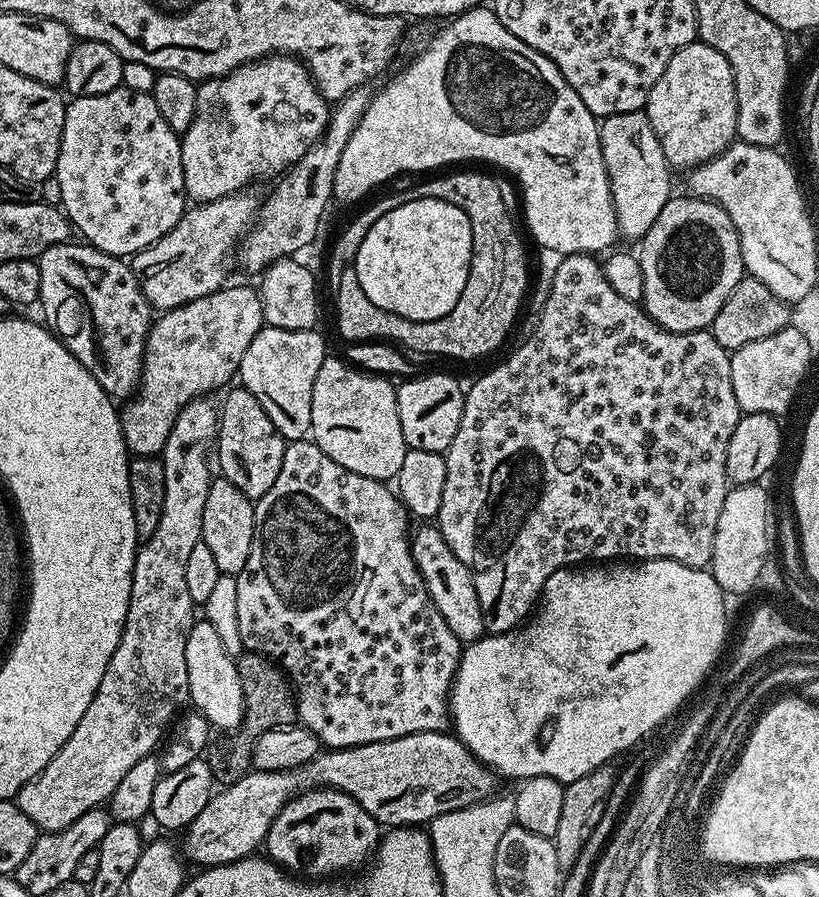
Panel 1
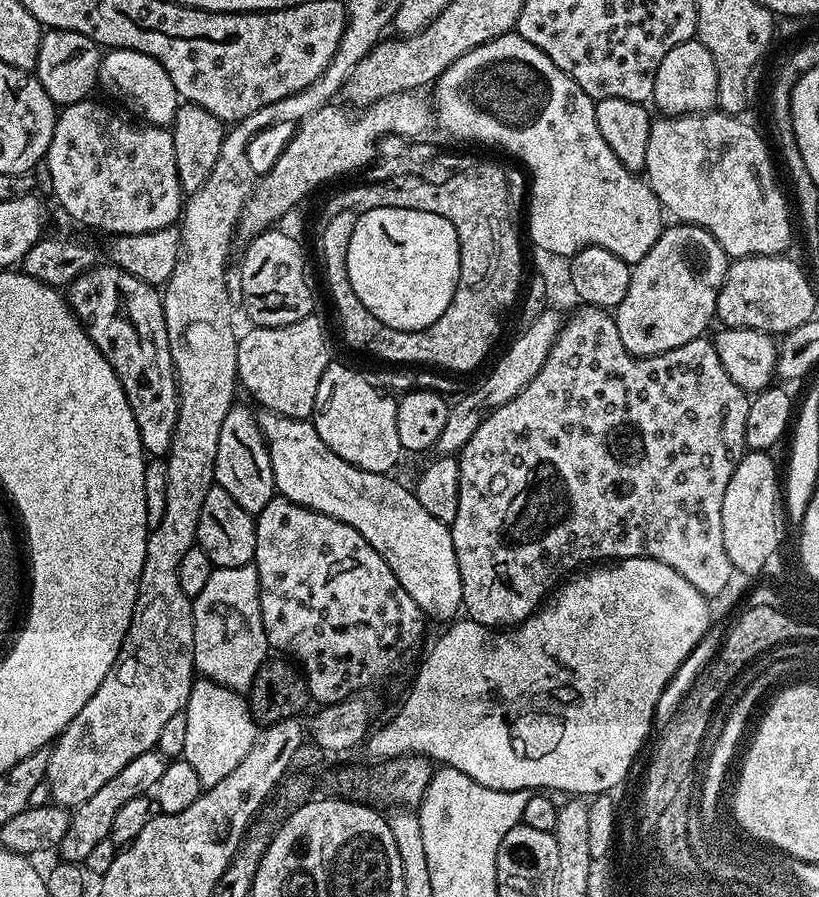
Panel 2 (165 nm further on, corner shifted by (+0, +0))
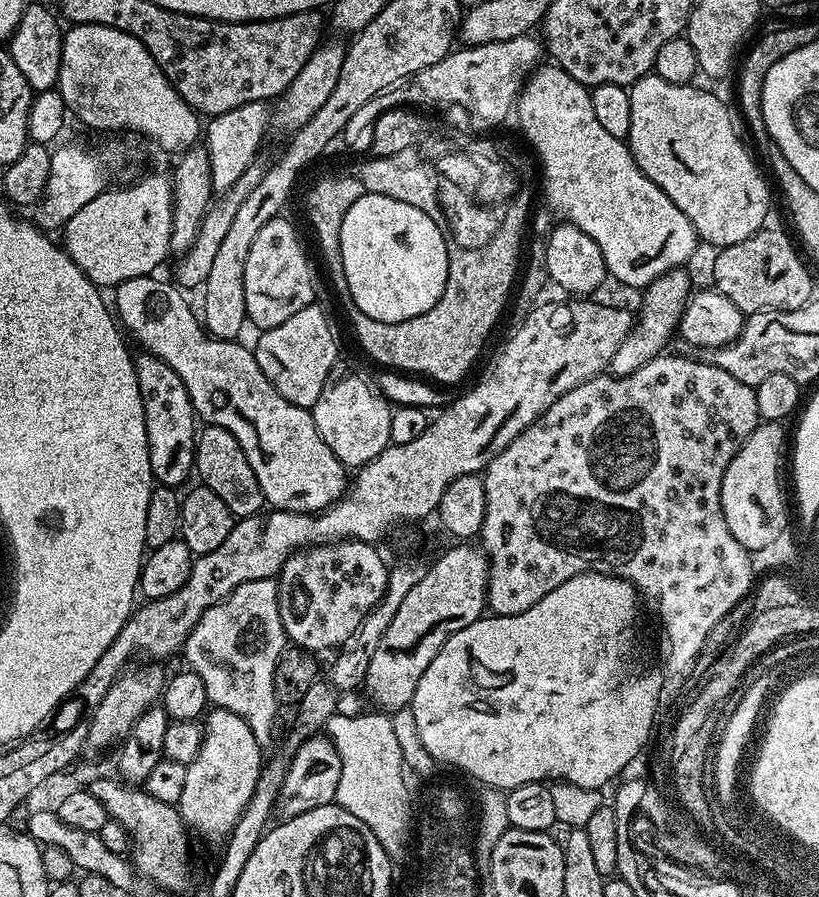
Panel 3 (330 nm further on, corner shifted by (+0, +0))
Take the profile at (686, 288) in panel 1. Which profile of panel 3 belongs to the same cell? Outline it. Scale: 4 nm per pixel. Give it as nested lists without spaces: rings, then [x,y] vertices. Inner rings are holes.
[[[683,267],[671,268],[666,274],[662,274],[647,288],[643,289],[644,305],[638,308],[638,323],[632,329],[632,335],[627,336],[618,346],[610,365],[610,372],[613,376],[625,376],[634,374],[646,362],[650,362],[655,356],[661,355],[668,344],[668,339],[677,335],[680,327],[680,319],[684,308],[688,305],[688,298],[694,291],[694,285],[690,277],[684,273]]]

